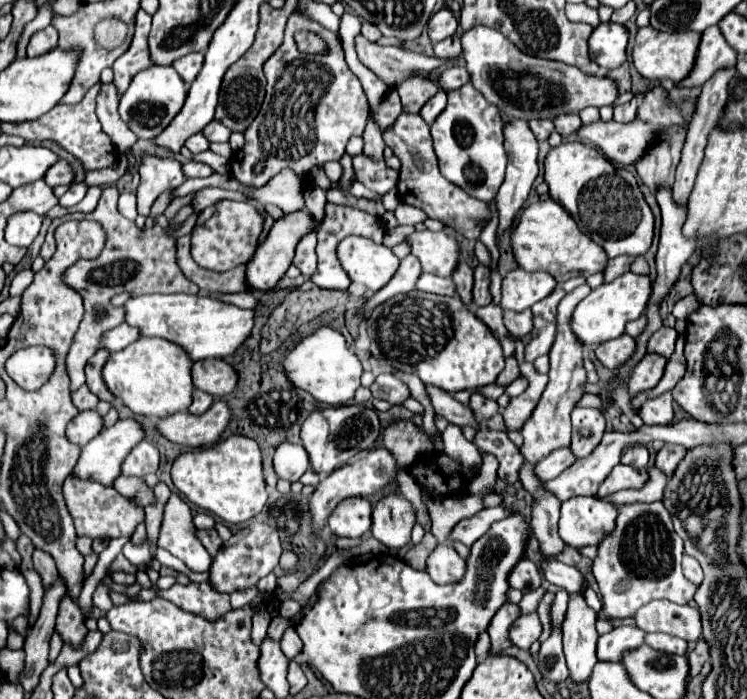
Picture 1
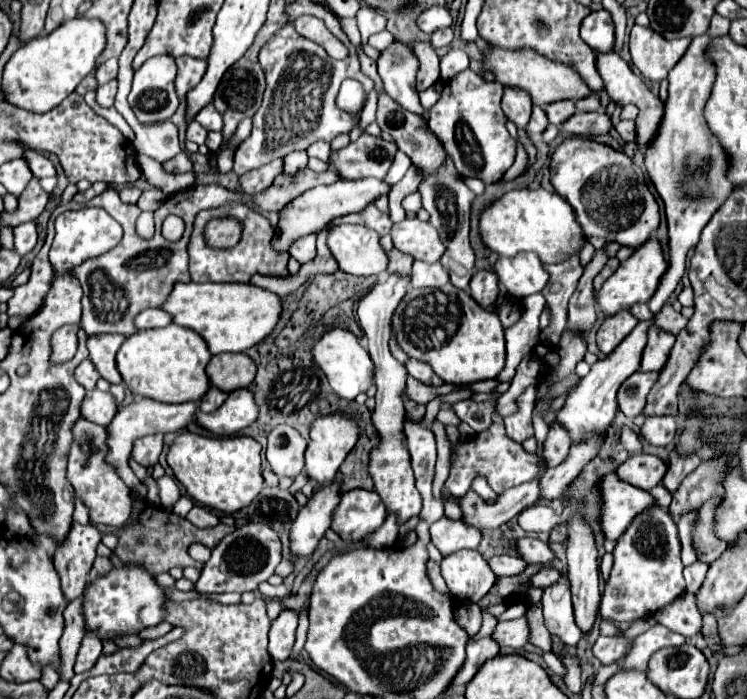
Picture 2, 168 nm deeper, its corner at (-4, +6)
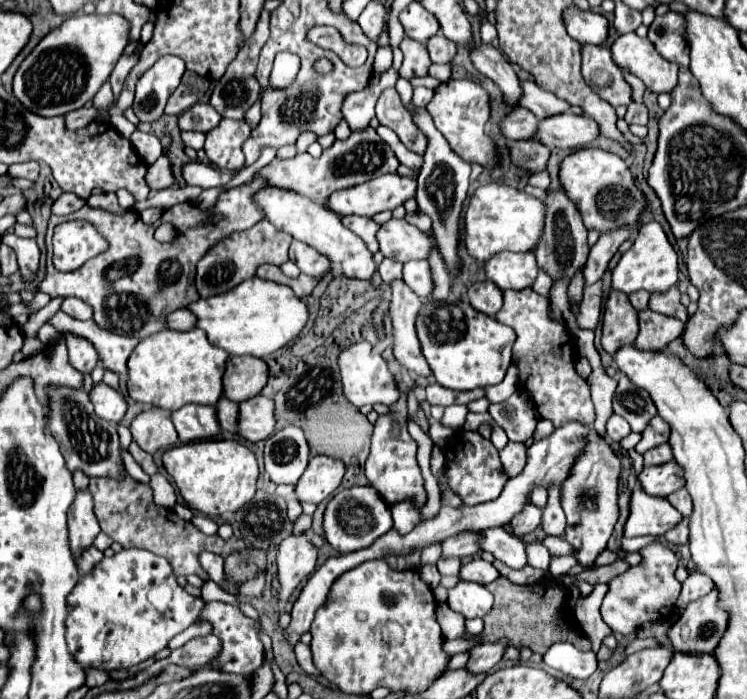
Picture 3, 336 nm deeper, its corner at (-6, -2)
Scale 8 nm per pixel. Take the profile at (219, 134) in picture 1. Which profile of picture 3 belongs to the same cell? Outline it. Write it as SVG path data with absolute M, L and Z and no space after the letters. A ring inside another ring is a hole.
M194 104L190 110L186 110L178 118L178 126L182 130L196 130L196 132L208 132L220 124L222 116L210 106L210 104Z

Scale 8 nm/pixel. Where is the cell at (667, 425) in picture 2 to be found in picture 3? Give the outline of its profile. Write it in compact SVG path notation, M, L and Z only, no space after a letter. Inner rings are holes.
M664 442L664 446L656 446L652 450L648 450L644 454L644 464L666 464L668 460L672 460L672 446L668 446L668 442Z

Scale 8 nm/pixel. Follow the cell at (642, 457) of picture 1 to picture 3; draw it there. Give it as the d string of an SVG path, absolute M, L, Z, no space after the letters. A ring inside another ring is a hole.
M612 416L608 420L608 424L606 424L606 430L608 430L608 436L614 442L620 442L622 438L626 438L630 434L630 426L628 426L628 422L622 416Z

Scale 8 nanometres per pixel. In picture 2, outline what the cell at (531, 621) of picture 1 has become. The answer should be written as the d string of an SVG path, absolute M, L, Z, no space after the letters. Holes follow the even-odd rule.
M526 618L498 622L492 638L498 642L498 646L510 646L510 648L522 648L528 642L528 624Z

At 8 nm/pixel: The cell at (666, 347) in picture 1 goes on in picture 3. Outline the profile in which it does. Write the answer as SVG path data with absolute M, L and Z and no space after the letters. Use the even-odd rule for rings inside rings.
M676 286L672 290L668 290L668 294L652 294L650 308L660 314L668 314L672 318L680 318L682 322L688 320L686 308L680 304L680 292Z

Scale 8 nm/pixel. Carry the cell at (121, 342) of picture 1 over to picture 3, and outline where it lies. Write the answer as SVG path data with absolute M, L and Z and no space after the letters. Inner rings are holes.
M188 308L174 310L166 318L166 326L172 328L172 330L192 330L194 328L194 322L196 322L196 318L194 318L194 314Z

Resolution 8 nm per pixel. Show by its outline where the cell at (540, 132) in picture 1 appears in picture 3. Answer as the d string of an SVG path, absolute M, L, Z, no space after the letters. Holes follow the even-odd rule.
M514 108L510 114L504 116L500 128L506 138L516 142L516 140L532 140L532 134L536 134L538 124L540 120L536 120L536 116L530 110Z

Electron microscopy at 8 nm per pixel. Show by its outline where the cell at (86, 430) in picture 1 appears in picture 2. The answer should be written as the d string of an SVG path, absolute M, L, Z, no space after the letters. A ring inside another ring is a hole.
M98 388L90 390L82 402L82 416L104 426L110 424L116 410L118 406L116 406L114 396L110 392L100 392Z

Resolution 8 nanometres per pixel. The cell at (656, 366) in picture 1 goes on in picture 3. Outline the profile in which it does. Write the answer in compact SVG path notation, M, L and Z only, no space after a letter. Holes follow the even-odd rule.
M652 310L638 312L638 318L640 318L640 334L634 344L638 350L662 352L672 340L680 338L684 332L684 324L680 320L668 318Z

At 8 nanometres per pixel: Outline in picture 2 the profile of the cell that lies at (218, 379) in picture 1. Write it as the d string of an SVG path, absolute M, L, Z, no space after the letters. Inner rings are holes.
M216 354L212 356L206 372L216 388L232 392L254 382L256 364L246 354Z

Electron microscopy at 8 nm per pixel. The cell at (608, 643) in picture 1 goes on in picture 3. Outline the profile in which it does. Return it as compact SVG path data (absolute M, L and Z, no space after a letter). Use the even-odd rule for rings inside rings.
M558 642L550 646L550 650L544 654L544 664L552 666L554 670L566 676L586 680L596 670L598 658L596 658L596 652L592 650L582 652L570 642Z

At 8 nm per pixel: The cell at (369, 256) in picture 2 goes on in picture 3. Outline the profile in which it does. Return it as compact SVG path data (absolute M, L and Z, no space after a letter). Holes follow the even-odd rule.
M268 188L256 194L256 202L266 212L266 220L270 220L276 228L288 232L292 238L320 250L320 254L324 254L332 264L336 266L340 264L342 272L348 278L370 280L374 272L378 270L378 264L374 262L372 252L364 246L364 242L360 242L356 234L348 232L334 212L324 210L324 206L318 206L310 198L282 190L282 188Z

